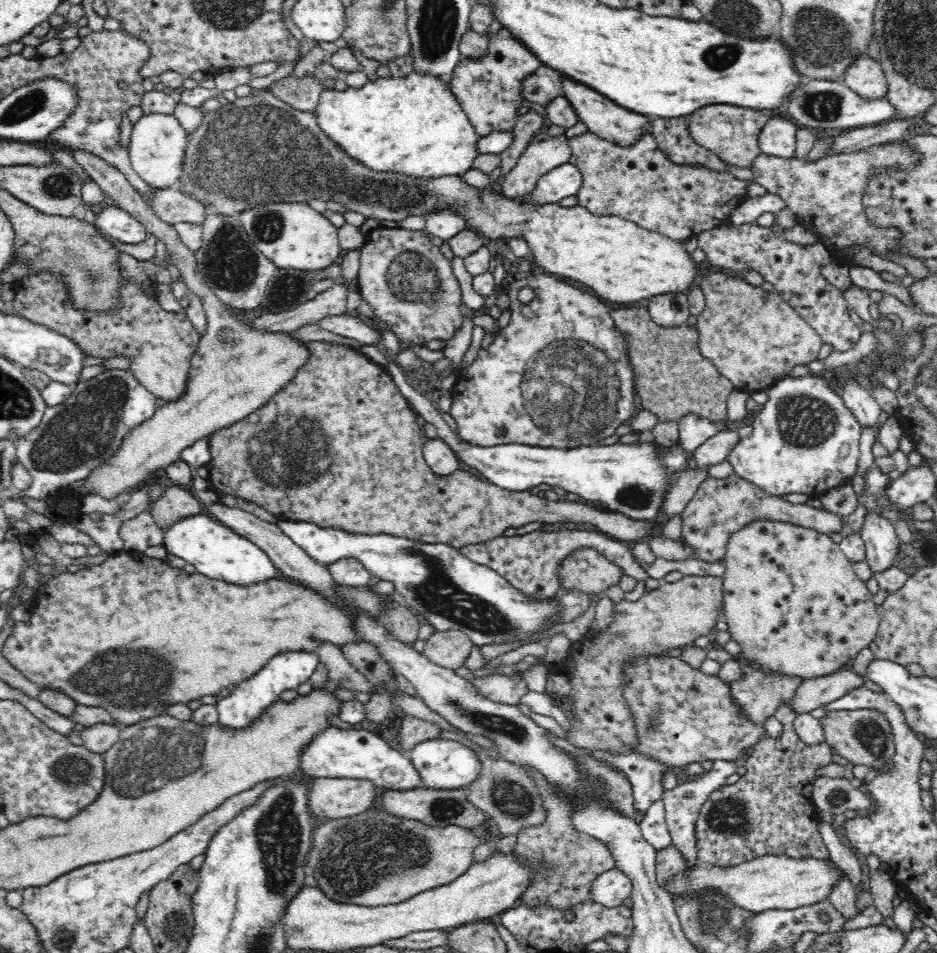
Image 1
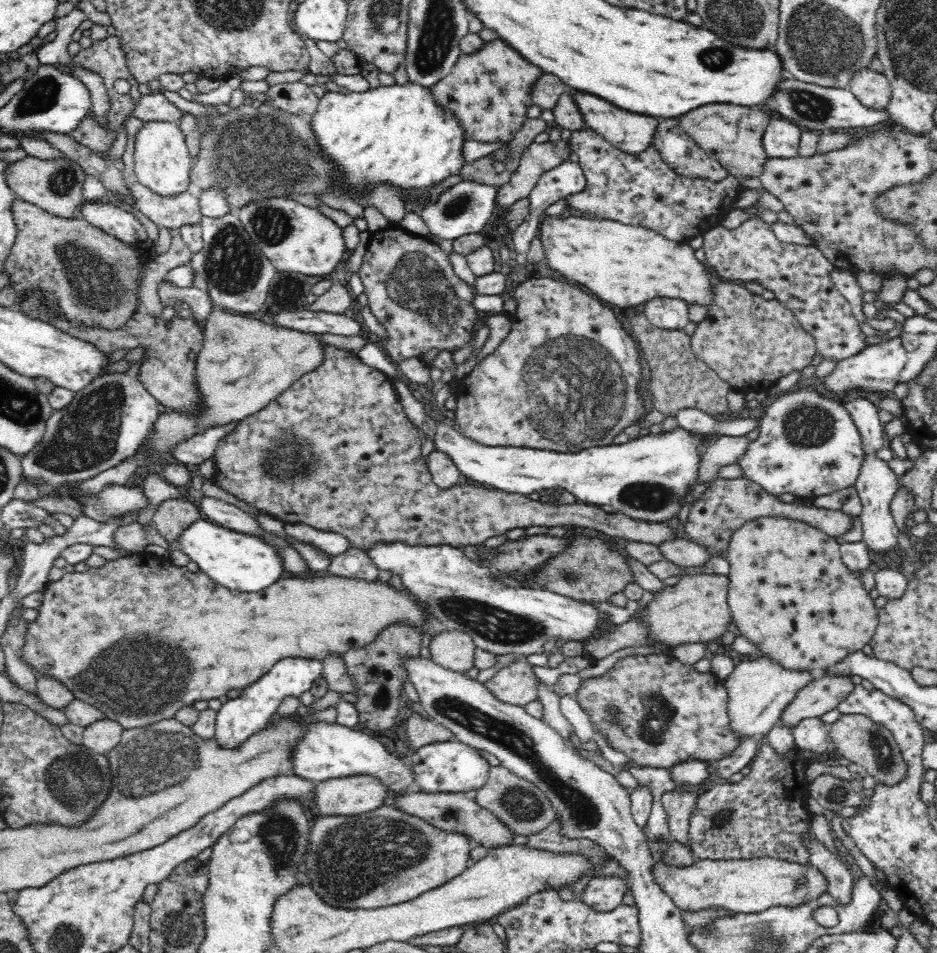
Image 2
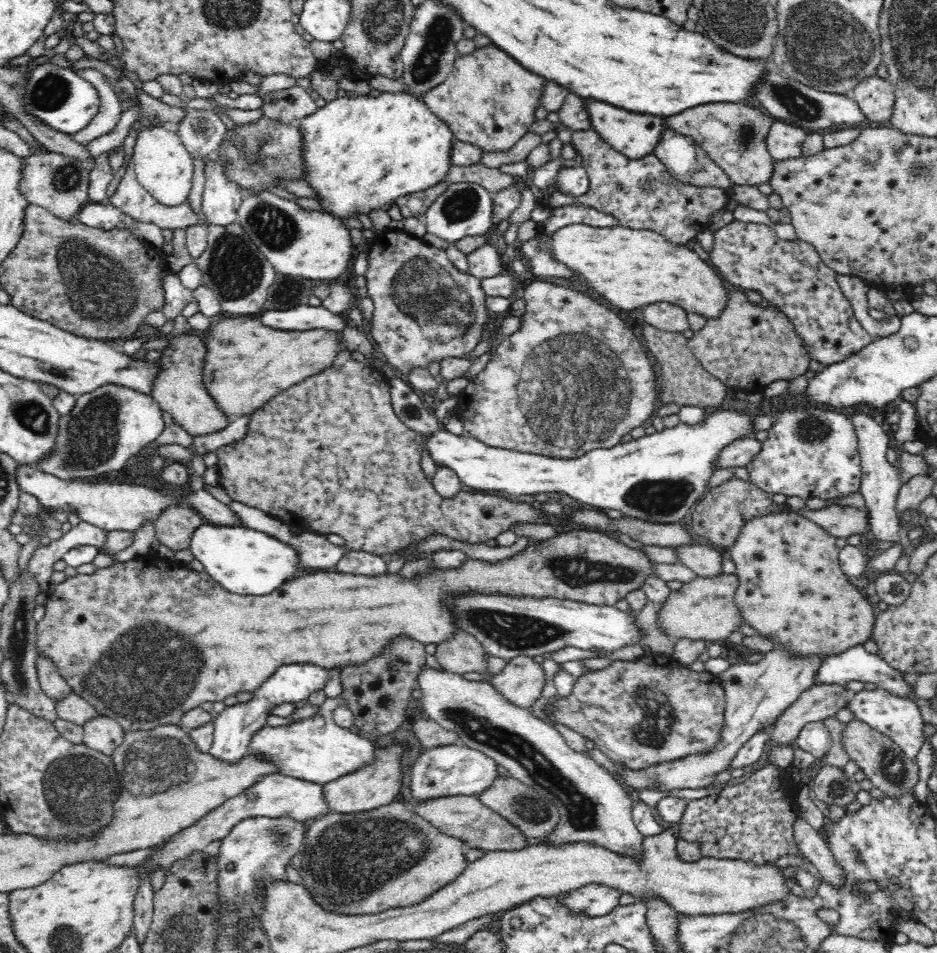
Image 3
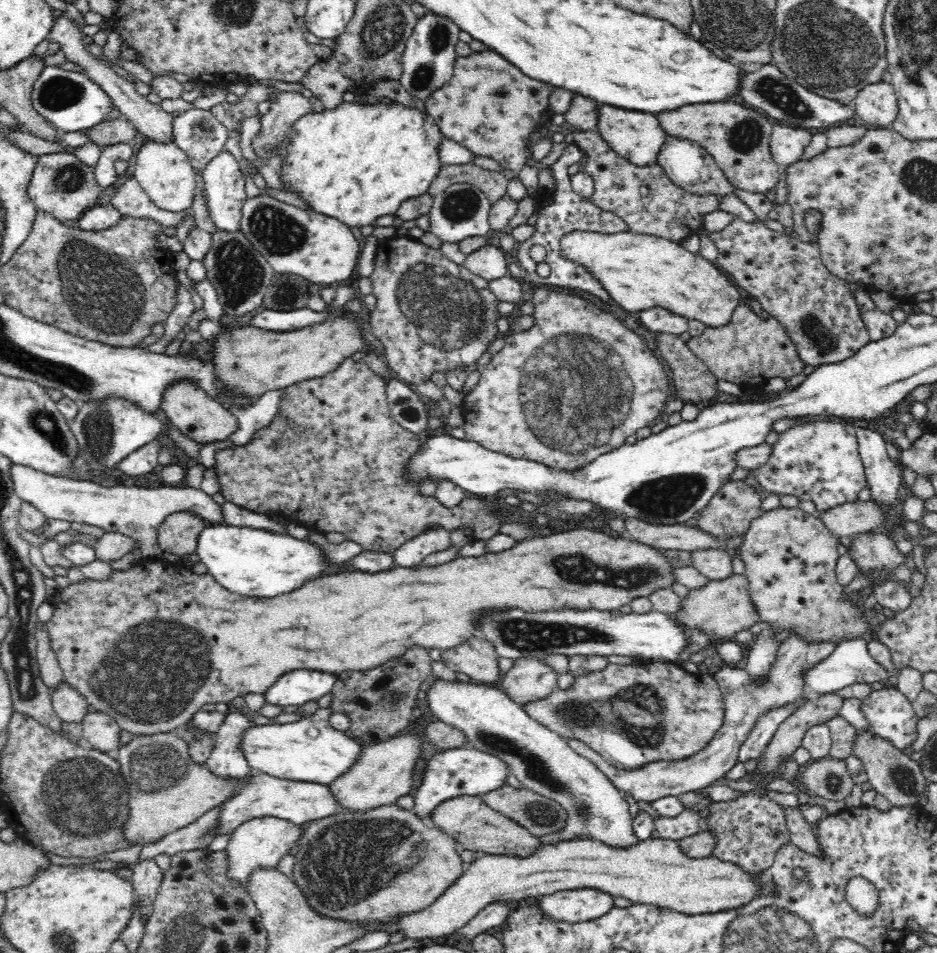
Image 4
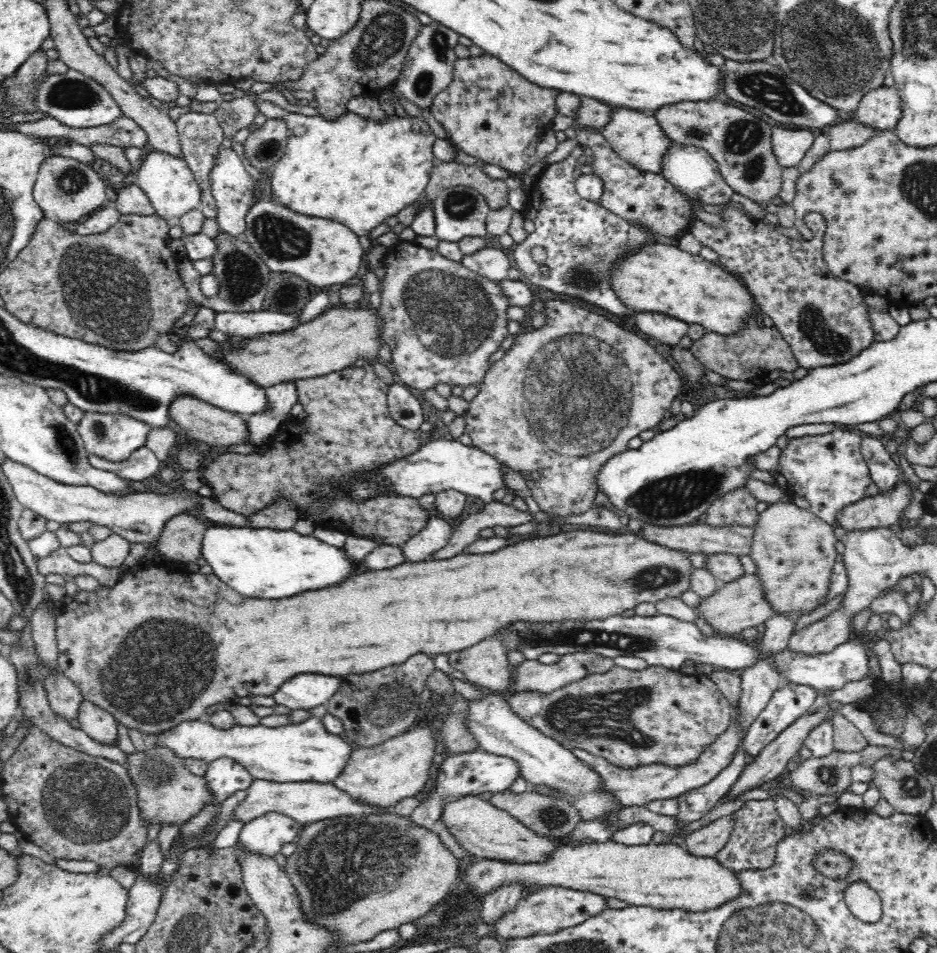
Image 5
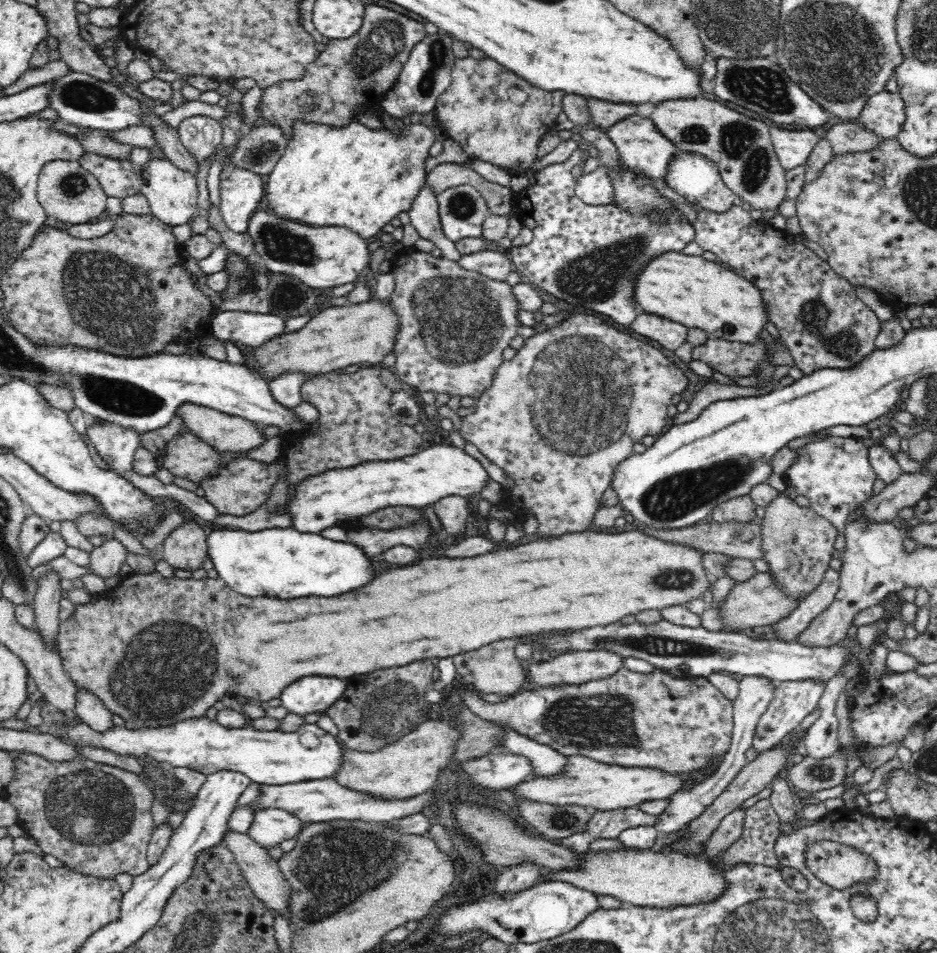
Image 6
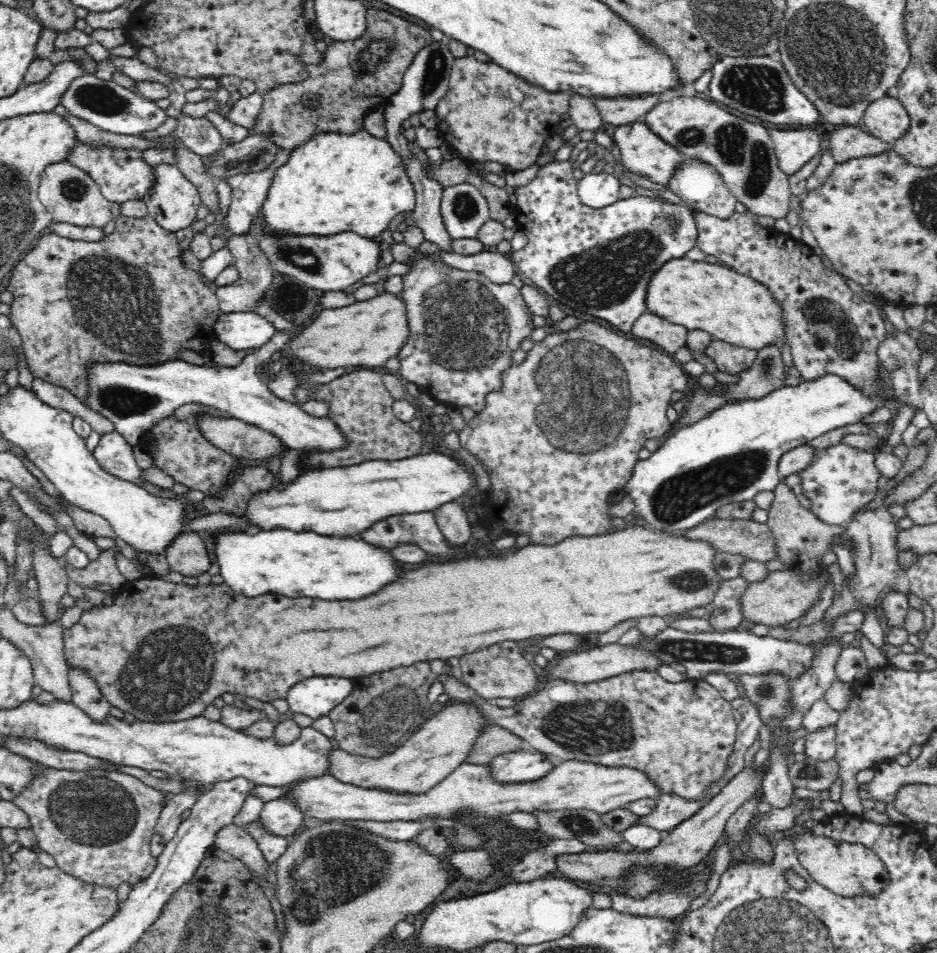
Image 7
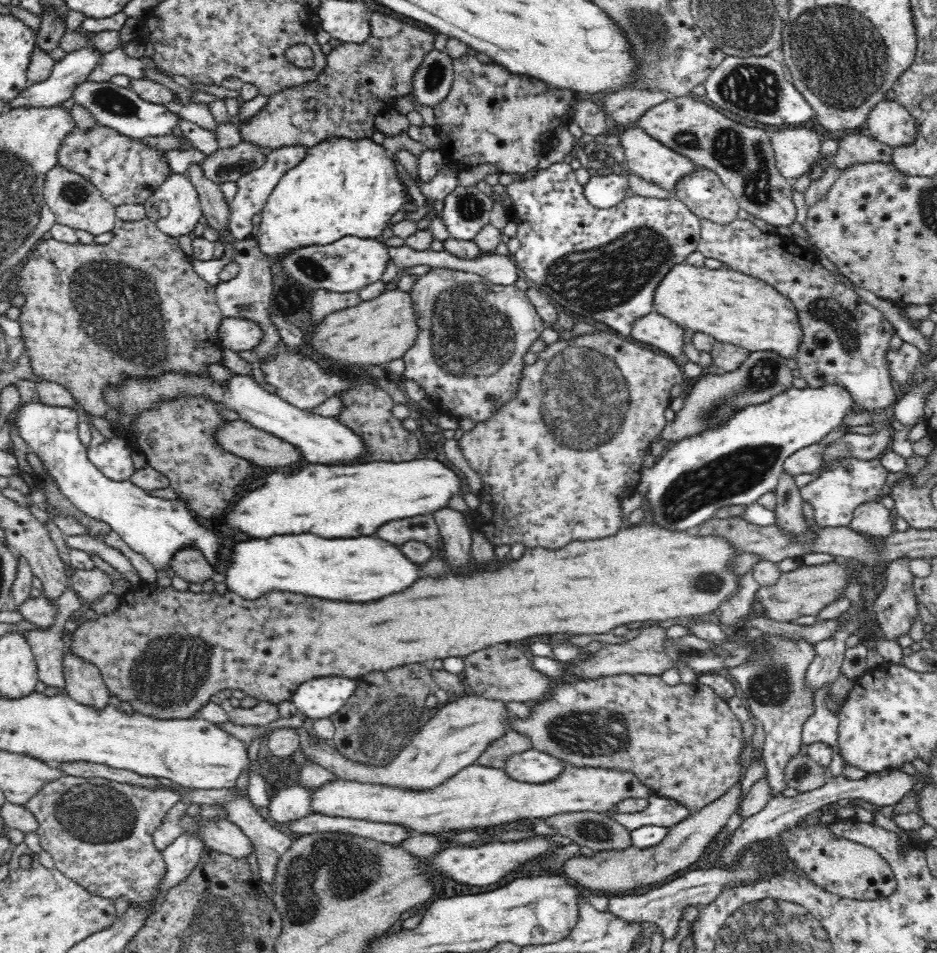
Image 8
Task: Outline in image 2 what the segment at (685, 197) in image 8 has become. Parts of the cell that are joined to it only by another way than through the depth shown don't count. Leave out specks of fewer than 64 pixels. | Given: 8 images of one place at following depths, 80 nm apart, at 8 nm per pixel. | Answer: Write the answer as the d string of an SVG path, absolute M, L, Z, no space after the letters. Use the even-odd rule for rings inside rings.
M660 118L653 145L662 160L680 176L720 182L729 175L714 157L709 157L682 131L676 118Z

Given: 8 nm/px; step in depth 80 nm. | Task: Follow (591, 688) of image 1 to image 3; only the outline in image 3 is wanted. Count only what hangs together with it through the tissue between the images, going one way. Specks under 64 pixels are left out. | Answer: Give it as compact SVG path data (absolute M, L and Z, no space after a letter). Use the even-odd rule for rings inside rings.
M736 574L698 577L692 582L683 584L680 590L671 592L658 612L657 622L660 622L661 630L675 640L693 638L711 643L727 639L746 623L739 606L735 603L738 585L739 578Z

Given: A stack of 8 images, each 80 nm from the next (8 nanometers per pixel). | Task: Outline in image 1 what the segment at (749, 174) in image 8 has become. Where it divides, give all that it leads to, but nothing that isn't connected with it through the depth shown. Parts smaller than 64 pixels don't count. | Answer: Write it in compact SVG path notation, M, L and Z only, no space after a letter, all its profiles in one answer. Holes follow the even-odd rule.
M714 104L714 106L700 108L698 112L694 112L694 114L688 116L688 133L690 133L694 141L724 161L726 166L751 169L754 164L754 159L762 153L758 144L758 135L768 119L768 116L762 114L761 110L754 108L734 108L730 104Z

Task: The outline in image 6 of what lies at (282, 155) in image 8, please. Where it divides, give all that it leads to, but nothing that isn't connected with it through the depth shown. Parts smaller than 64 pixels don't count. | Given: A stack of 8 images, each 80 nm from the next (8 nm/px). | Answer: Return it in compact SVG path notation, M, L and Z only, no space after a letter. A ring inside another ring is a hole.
M228 165L222 169L220 175L220 214L232 232L247 232L249 222L258 210L265 195L266 175L252 172L251 170L238 169Z

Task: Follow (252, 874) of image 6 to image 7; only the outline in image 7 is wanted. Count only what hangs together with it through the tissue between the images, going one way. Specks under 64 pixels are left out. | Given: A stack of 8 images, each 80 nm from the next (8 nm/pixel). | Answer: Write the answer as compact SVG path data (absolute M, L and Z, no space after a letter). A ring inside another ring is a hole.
M233 822L222 826L214 834L214 846L220 851L234 856L241 865L248 868L248 871L256 872L256 876L274 882L274 866L266 865L256 840L242 826Z

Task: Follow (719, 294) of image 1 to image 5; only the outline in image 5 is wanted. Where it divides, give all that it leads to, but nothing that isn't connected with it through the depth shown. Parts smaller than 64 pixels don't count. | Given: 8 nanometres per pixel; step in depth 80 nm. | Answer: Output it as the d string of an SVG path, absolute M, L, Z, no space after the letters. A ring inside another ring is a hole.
M752 317L741 333L732 336L707 331L700 340L693 341L689 350L706 369L714 370L720 376L732 380L750 381L776 368L784 372L794 372L799 367L796 357L780 331L775 326L760 328L758 324L758 321Z

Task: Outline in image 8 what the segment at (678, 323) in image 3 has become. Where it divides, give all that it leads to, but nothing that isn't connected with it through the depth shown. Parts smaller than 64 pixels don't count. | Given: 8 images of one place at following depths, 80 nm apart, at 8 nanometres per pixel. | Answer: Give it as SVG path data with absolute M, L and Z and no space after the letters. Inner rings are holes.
M656 310L636 320L630 336L638 344L649 344L675 357L682 354L685 343L684 328Z

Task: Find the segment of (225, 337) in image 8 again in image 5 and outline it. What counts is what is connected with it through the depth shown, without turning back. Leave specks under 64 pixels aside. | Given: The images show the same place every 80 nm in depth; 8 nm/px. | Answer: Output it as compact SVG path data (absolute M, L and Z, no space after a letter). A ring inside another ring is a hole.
M217 312L215 314L215 330L230 337L241 336L255 339L261 334L281 333L298 326L297 314L282 312Z

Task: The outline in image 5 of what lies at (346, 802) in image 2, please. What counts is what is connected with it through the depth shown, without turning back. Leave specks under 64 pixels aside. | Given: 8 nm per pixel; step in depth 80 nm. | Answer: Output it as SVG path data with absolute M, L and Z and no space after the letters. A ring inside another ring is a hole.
M424 724L372 748L358 747L350 752L342 774L333 783L351 798L366 804L394 806L404 798L424 794L424 786L430 780L430 768L438 754L438 743L430 725Z

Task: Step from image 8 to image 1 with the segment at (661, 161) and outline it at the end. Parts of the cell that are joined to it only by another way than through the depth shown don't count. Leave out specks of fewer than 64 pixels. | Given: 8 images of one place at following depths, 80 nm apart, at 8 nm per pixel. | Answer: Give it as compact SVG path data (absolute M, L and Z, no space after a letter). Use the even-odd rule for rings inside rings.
M562 77L563 95L571 102L580 121L584 122L587 130L614 143L620 147L636 144L646 133L650 133L650 120L626 108L620 108L614 102L608 102L602 94L594 92L584 84L576 84L574 80Z

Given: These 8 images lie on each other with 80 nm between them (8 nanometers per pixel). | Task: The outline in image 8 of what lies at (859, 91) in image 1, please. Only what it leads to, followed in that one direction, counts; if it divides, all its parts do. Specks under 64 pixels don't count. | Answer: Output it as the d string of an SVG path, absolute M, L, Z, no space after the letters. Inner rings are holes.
M886 98L878 103L867 116L870 136L892 148L911 145L917 139L915 118L895 101Z

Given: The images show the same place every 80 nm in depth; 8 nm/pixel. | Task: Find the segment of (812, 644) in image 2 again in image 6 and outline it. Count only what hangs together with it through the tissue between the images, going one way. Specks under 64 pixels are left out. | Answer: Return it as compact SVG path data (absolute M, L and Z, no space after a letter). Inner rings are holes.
M779 493L766 508L761 523L762 549L764 560L770 564L771 572L778 580L781 589L795 598L806 598L820 584L823 574L834 552L837 529L824 517L815 514L810 508L803 510L792 498Z

